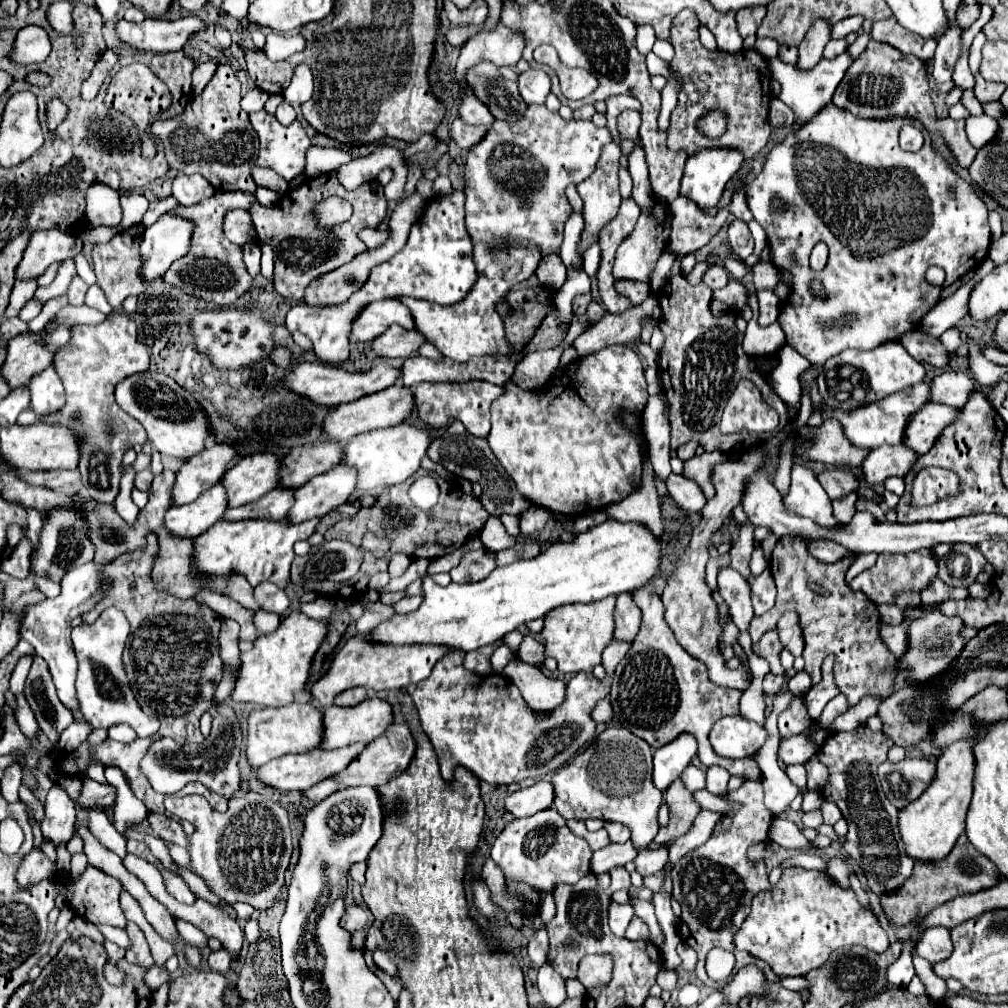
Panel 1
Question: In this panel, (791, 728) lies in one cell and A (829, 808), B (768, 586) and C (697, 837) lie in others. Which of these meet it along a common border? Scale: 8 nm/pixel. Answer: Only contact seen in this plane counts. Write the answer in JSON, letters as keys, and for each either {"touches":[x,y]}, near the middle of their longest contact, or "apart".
{"A":"apart","B":"apart","C":"apart"}

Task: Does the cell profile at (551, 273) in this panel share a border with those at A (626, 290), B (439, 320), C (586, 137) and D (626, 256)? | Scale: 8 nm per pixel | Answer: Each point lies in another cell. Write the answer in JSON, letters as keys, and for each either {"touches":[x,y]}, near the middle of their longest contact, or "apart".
{"A":"apart","B":{"touches":[538,264]},"C":{"touches":[551,254]},"D":"apart"}

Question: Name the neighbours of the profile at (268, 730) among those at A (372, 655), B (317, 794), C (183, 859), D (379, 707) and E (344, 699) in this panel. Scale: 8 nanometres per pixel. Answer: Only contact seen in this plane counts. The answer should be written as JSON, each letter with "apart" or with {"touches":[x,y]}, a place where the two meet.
{"A":{"touches":[317,706]},"B":"apart","C":"apart","D":{"touches":[321,728]},"E":"apart"}

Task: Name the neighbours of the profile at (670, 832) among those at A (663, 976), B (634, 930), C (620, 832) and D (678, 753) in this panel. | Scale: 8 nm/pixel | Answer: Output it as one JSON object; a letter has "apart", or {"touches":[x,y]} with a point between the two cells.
{"A":"apart","B":"apart","C":"apart","D":{"touches":[670,783]}}

